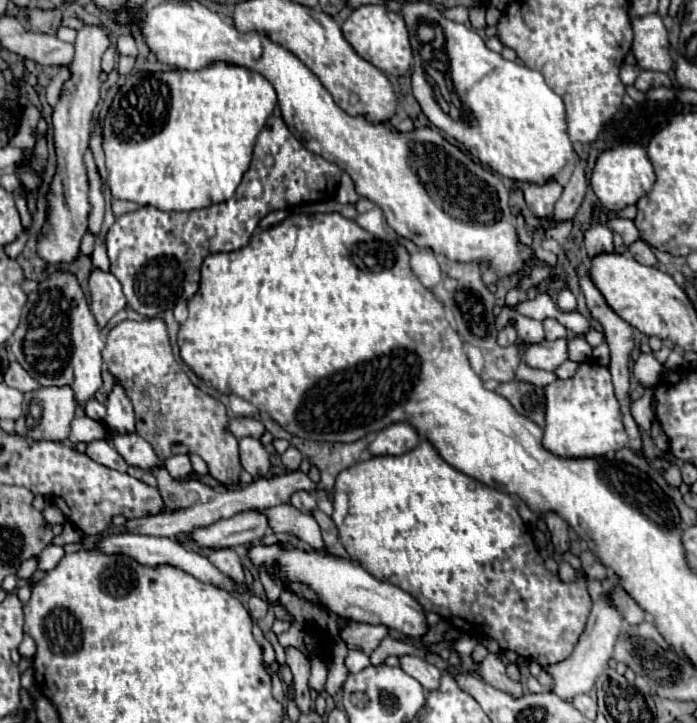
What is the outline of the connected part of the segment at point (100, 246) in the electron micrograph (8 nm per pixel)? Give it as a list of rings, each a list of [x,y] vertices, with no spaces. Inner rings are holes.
[[[99,238],[96,239],[94,251],[91,254],[91,261],[94,267],[100,268],[103,271],[109,271],[110,261],[107,256],[105,242]]]

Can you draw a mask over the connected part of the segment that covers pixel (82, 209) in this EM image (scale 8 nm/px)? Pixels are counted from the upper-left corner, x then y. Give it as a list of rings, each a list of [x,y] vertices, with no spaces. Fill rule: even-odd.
[[[86,25],[76,37],[76,55],[70,61],[70,79],[64,81],[58,103],[54,105],[54,145],[58,155],[58,173],[50,185],[50,213],[38,241],[38,255],[46,263],[68,263],[78,257],[82,235],[88,225],[88,175],[84,167],[84,151],[90,141],[90,119],[94,117],[100,99],[100,57],[108,49],[110,39],[98,25]]]

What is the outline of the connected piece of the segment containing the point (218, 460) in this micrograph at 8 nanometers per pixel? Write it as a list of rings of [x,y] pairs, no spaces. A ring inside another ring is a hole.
[[[152,317],[144,321],[118,323],[106,337],[102,359],[108,365],[108,371],[122,383],[134,405],[136,433],[152,445],[160,461],[166,461],[168,457],[178,453],[196,453],[208,463],[210,475],[224,485],[234,485],[234,467],[236,467],[236,485],[238,485],[242,465],[238,459],[238,439],[230,431],[226,431],[228,429],[226,407],[218,399],[194,387],[194,383],[176,363],[164,319]]]

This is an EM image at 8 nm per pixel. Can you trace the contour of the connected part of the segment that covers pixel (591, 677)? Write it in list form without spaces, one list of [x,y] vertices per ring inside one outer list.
[[[602,593],[590,611],[586,627],[574,647],[572,655],[566,657],[566,661],[560,661],[558,665],[548,665],[545,668],[546,673],[552,677],[552,683],[554,683],[552,693],[556,693],[558,697],[562,697],[568,703],[572,703],[572,699],[576,695],[588,693],[594,687],[596,677],[608,667],[612,647],[614,647],[618,633],[620,633],[620,625],[622,625],[622,615],[618,613],[618,609],[612,607],[608,595]]]

